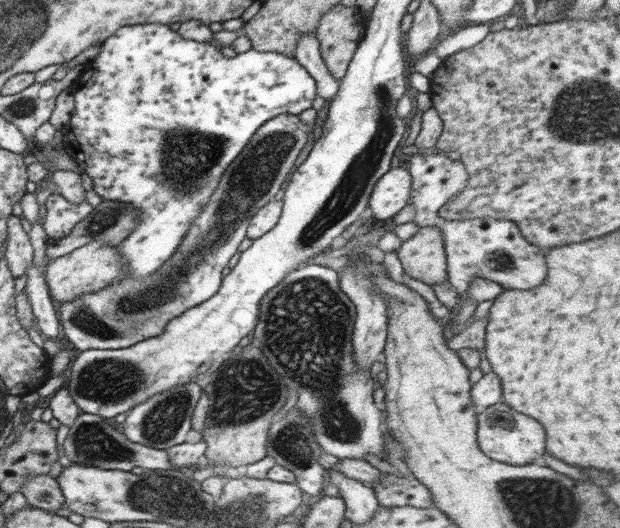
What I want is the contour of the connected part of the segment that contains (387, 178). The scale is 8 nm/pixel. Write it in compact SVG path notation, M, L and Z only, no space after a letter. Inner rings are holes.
M405 165L390 169L382 175L373 187L369 199L373 217L390 222L398 211L408 204L412 182L412 176Z

